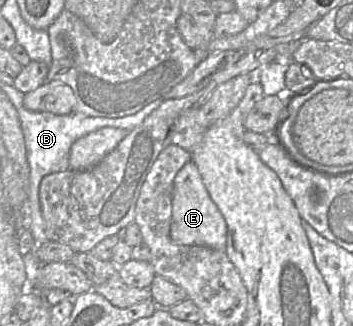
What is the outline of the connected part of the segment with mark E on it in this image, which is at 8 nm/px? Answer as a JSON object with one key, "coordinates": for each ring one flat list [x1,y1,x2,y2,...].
{"coordinates":[[190,160,176,174,173,181,170,238,179,245,199,245,224,251,227,225,223,215,211,199,196,164]]}

